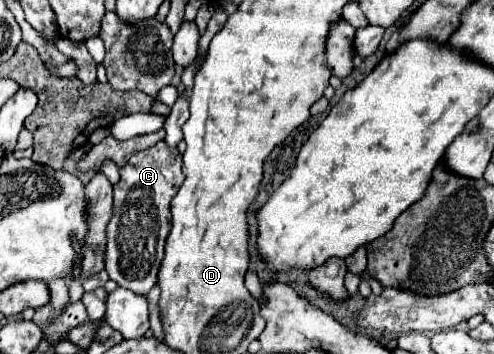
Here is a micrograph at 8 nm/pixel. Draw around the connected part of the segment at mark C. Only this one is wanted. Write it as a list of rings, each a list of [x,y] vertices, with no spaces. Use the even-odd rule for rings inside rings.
[[[164,141],[132,155],[120,169],[120,181],[114,185],[114,211],[108,223],[106,271],[120,287],[146,295],[158,281],[160,263],[164,259],[164,243],[170,233],[170,201],[184,183],[182,155]]]

